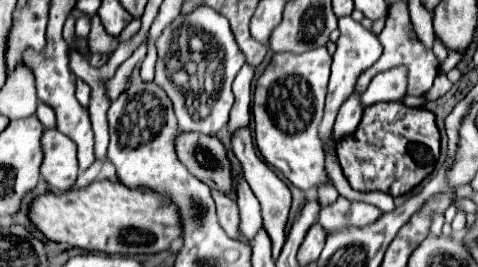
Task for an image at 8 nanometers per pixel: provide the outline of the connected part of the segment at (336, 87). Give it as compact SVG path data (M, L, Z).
M345 16L345 18L339 18L339 40L337 40L337 50L333 54L333 64L331 64L331 80L329 80L329 92L327 92L327 100L325 100L325 108L323 108L323 120L319 124L319 138L323 142L323 148L331 146L333 154L335 154L335 140L331 138L331 128L333 128L333 120L337 116L337 110L341 108L341 104L353 94L353 86L355 86L355 80L357 76L369 68L369 64L377 62L383 48L379 44L379 40L369 32L365 30L359 22L353 22L351 16Z

